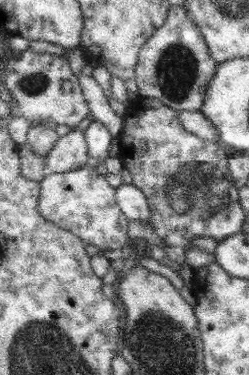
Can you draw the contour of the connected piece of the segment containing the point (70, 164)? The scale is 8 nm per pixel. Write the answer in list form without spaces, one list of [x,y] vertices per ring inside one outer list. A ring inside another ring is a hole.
[[[73,128],[46,156],[46,165],[52,173],[86,169],[90,158],[88,152],[86,132]]]

